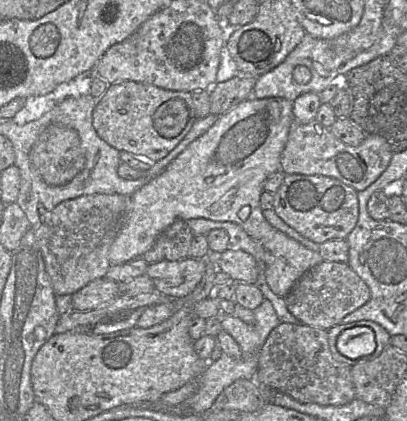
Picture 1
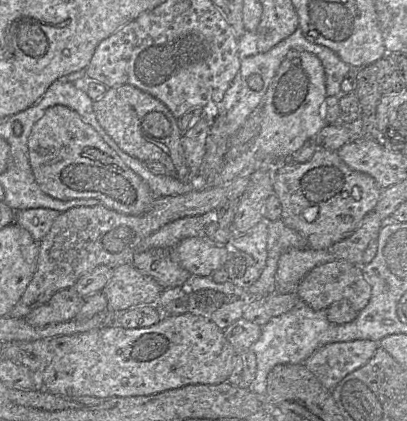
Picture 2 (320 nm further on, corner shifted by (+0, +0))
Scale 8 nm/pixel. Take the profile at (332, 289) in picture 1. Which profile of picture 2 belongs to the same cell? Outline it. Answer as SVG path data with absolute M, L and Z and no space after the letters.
M336 259L310 271L298 284L296 294L313 310L326 310L330 322L342 325L352 322L367 306L371 286L364 278L361 266Z

